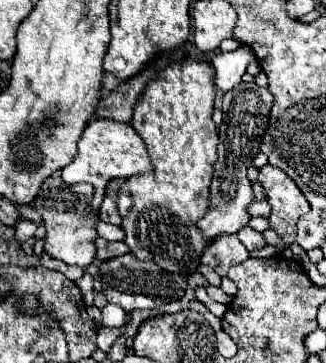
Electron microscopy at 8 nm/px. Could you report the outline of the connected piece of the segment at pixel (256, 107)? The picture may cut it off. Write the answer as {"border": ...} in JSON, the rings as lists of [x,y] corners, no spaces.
{"border":[[[242,81],[234,89],[230,89],[224,95],[222,101],[222,111],[224,111],[224,121],[218,127],[220,135],[220,145],[218,145],[218,161],[214,165],[214,179],[210,185],[210,209],[206,211],[206,217],[198,221],[198,227],[206,233],[206,239],[212,241],[214,237],[222,233],[236,233],[244,225],[248,225],[250,215],[248,215],[248,205],[254,203],[254,189],[248,179],[248,167],[256,153],[260,151],[258,147],[262,145],[262,135],[268,129],[270,123],[270,109],[274,105],[274,95],[270,89],[256,85],[254,81],[246,83]]]}

